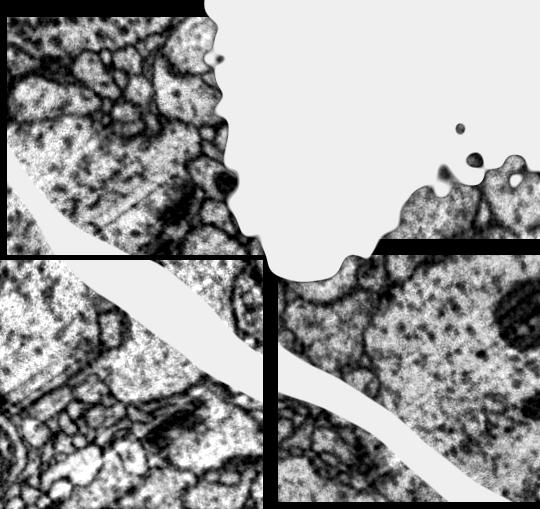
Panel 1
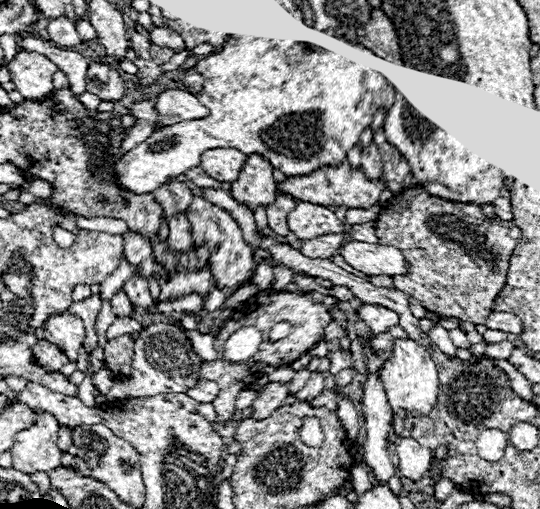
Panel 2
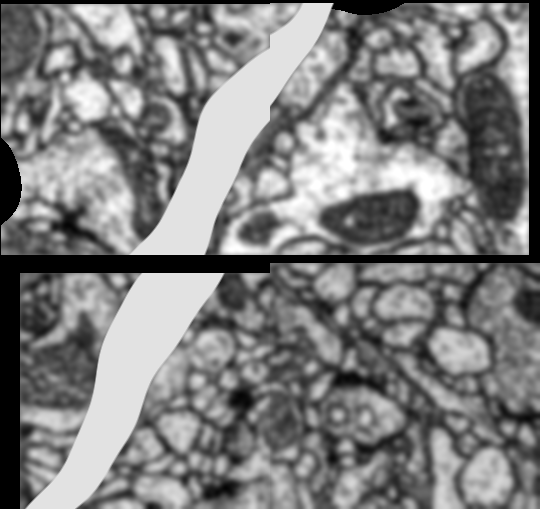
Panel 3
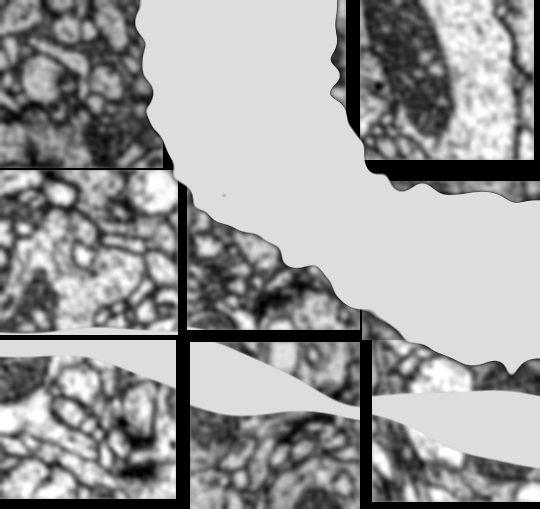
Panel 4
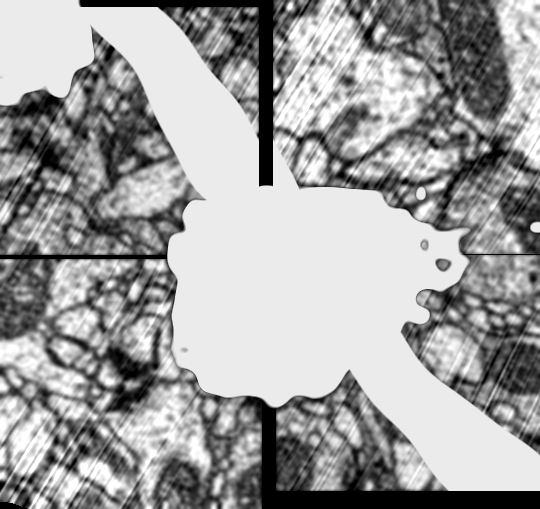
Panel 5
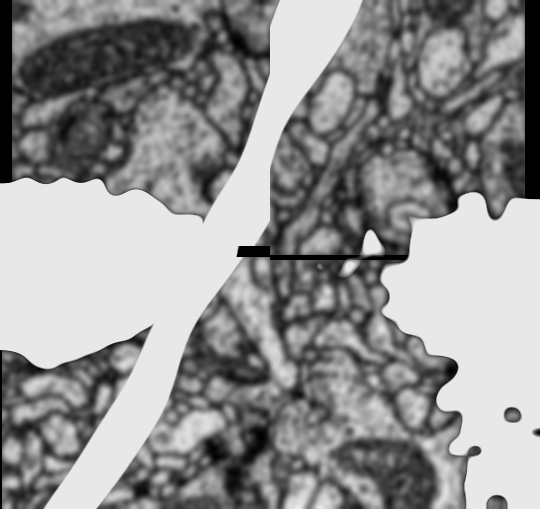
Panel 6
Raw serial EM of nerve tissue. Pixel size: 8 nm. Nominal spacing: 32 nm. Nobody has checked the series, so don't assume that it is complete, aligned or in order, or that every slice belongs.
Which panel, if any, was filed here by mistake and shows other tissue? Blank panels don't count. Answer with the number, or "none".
1

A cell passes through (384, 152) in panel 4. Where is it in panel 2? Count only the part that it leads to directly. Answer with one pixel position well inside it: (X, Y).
(371, 165)

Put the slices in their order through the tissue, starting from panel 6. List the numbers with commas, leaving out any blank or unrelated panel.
6, 5, 4, 2, 3

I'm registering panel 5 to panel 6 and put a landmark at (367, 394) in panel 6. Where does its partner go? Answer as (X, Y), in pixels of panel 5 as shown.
(95, 278)

